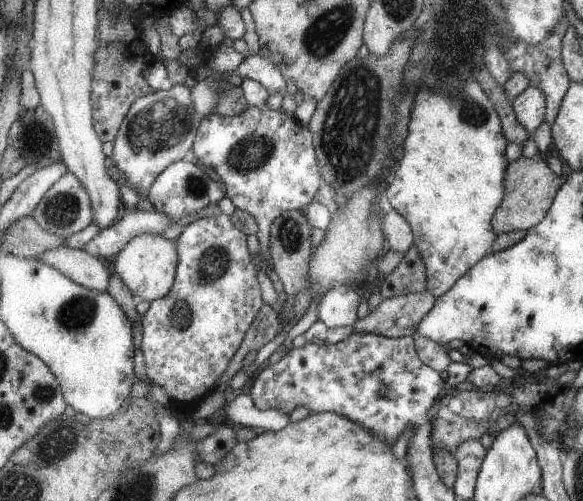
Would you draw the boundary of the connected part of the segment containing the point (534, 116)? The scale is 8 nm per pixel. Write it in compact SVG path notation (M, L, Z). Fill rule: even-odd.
M530 85L512 100L514 114L518 122L530 131L536 130L545 121L548 102L546 94L538 87Z

